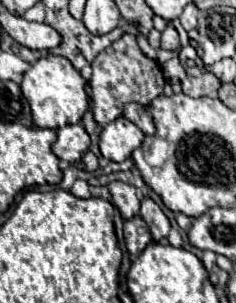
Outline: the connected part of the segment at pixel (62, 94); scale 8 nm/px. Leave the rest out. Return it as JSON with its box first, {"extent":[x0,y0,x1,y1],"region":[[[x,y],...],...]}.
{"extent":[21,56,89,128],"region":[[[43,56],[39,58],[23,76],[21,88],[25,98],[29,100],[31,112],[33,112],[33,122],[39,128],[63,128],[67,124],[77,124],[83,114],[89,108],[89,96],[85,92],[85,78],[81,76],[79,70],[73,68],[73,64],[63,58],[63,56]]]}

